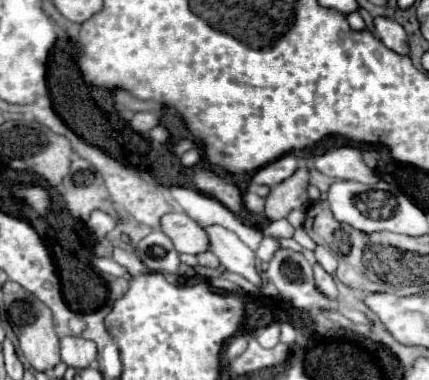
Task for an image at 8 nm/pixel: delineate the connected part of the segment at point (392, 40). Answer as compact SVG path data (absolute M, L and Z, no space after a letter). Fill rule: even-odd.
M377 16L377 18L373 18L373 26L375 26L377 38L379 38L389 50L393 50L393 52L397 52L397 54L407 54L407 52L409 52L407 34L405 34L405 30L403 30L397 22L393 22L393 20L389 20L389 18L383 18L383 16Z

